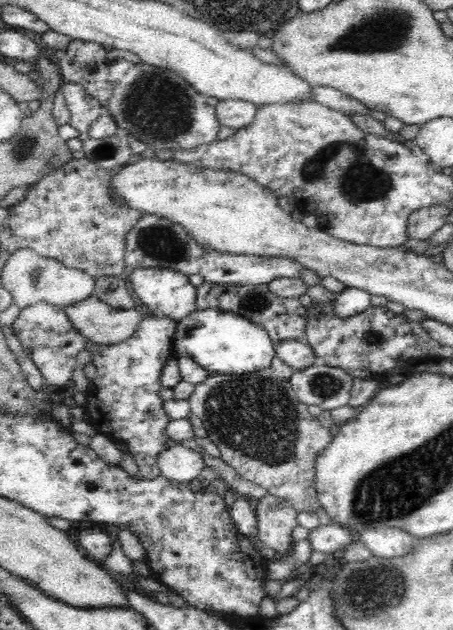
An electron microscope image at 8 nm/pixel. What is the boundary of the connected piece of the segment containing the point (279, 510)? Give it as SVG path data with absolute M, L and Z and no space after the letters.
M268 493L261 500L255 500L255 513L257 518L257 535L259 539L273 548L277 556L284 555L292 550L291 534L297 525L297 514L299 513L289 502Z

